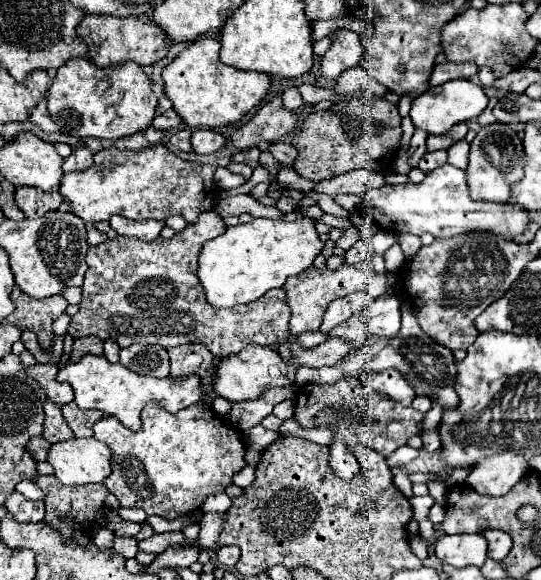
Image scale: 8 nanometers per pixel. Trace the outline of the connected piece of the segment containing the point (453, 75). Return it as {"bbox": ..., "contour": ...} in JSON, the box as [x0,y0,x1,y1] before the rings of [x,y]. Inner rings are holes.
{"bbox":[431,63,477,85],"contour":[[[443,63],[443,65],[435,65],[433,75],[431,75],[431,85],[443,85],[447,81],[453,79],[471,79],[473,75],[477,75],[477,65],[475,63]]]}

